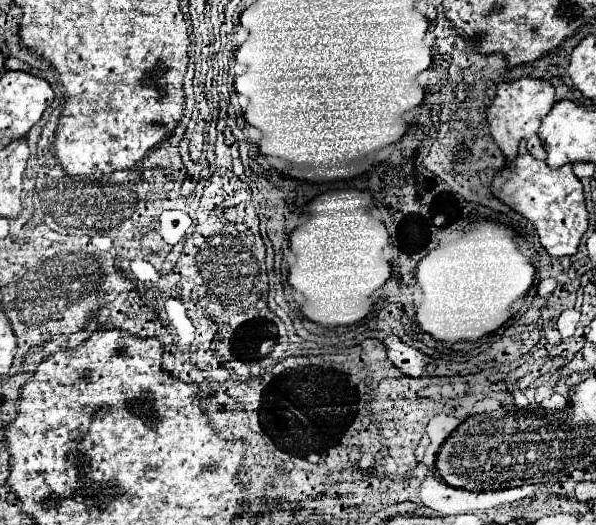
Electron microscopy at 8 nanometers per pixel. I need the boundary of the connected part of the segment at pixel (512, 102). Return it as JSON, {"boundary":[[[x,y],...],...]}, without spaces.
{"boundary":[[[520,78],[512,84],[500,84],[496,90],[496,98],[488,110],[488,124],[490,124],[490,134],[494,138],[494,142],[498,144],[498,148],[504,152],[506,156],[506,164],[512,164],[516,160],[516,152],[518,152],[518,144],[522,140],[526,140],[528,144],[528,152],[536,158],[536,160],[546,160],[546,150],[538,138],[538,128],[544,120],[544,116],[552,110],[552,106],[556,104],[554,98],[554,86],[546,80],[538,80],[538,78]]]}

